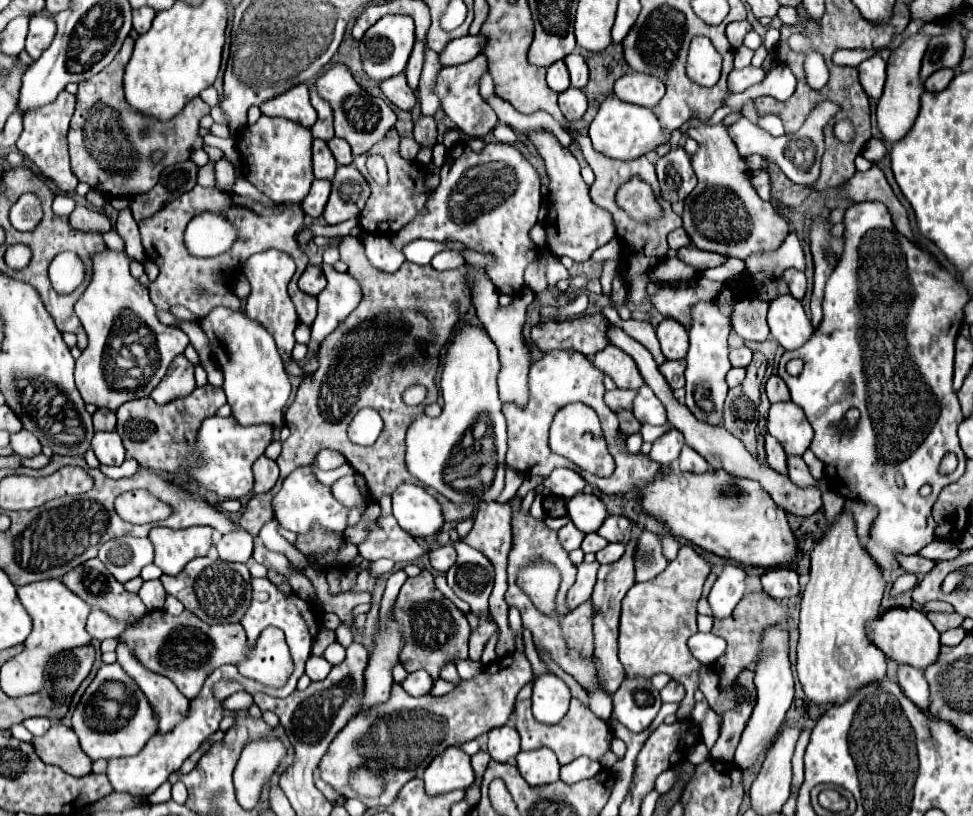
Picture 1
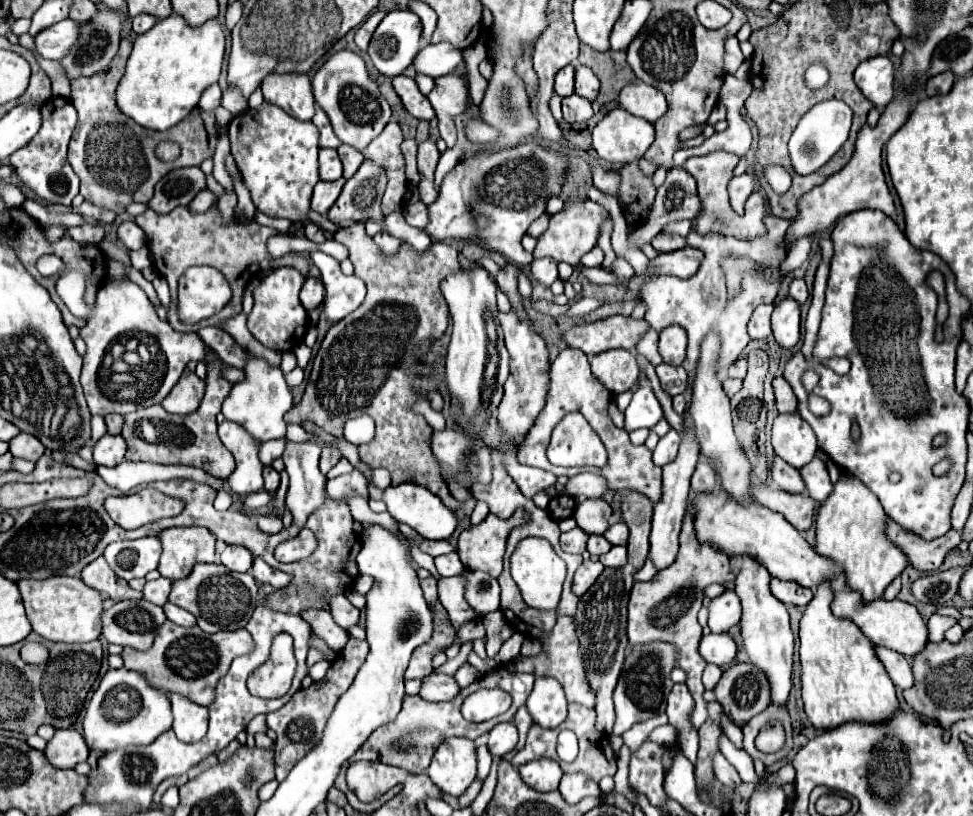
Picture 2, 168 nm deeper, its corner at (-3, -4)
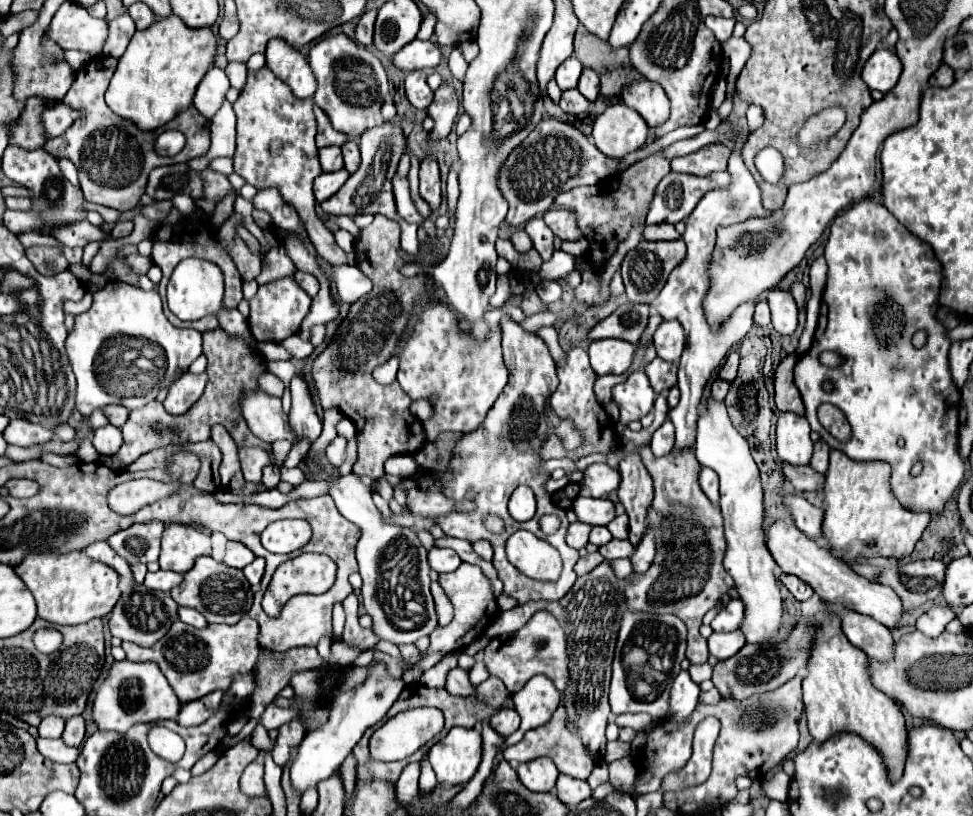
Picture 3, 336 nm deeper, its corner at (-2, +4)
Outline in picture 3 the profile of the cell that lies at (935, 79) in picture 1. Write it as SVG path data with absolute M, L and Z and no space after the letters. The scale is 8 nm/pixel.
M942 64L932 76L930 76L930 86L940 86L940 88L946 88L954 82L954 70L946 64Z

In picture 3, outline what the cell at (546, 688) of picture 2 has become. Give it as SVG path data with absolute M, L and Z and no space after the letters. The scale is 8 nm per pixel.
M534 676L526 686L512 694L514 708L522 718L522 724L514 736L508 736L505 741L505 748L508 744L516 744L524 732L538 728L550 720L554 710L560 704L560 692L554 688L550 678L546 676Z

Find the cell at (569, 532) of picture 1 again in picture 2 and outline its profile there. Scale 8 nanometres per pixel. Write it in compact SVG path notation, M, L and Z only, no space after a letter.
M573 528L573 530L561 534L561 548L571 554L583 554L587 538L589 536L581 528Z

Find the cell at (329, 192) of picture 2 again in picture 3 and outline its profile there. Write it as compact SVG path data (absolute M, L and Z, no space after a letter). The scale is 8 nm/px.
M338 170L338 172L330 172L330 174L320 174L314 180L314 196L318 202L328 200L332 194L338 192L338 188L342 188L342 184L348 180L348 172L346 170Z

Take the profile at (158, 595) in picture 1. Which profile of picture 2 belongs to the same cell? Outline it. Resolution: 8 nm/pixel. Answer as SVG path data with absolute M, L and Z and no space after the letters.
M159 578L159 580L153 580L153 582L145 584L143 598L147 602L163 606L167 602L167 598L169 598L169 592L171 592L171 580L169 578Z

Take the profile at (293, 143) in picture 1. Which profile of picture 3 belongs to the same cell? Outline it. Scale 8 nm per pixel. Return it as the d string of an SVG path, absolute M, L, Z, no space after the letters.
M264 66L258 72L248 72L246 84L234 102L238 118L234 172L258 190L276 186L282 198L300 214L316 254L332 266L344 266L346 252L334 242L334 234L324 226L314 210L316 200L312 194L312 182L322 174L322 168L318 162L318 148L314 144L316 118L312 106L312 98L294 98L290 86L276 78L270 68Z

